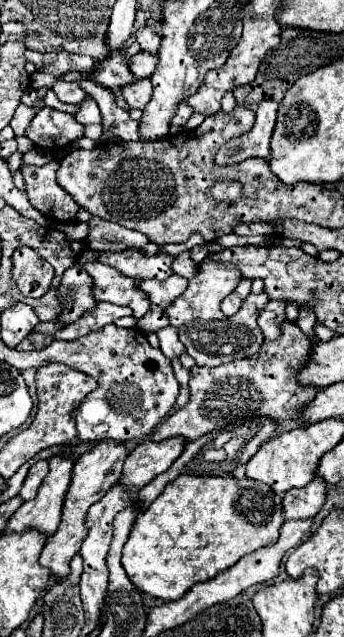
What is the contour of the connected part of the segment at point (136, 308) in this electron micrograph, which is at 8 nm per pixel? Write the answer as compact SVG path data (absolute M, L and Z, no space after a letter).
M85 262L79 266L93 278L93 284L95 284L93 292L97 300L129 306L135 318L145 316L151 302L149 302L149 296L137 288L133 278L123 276L115 268L105 266L101 262Z

